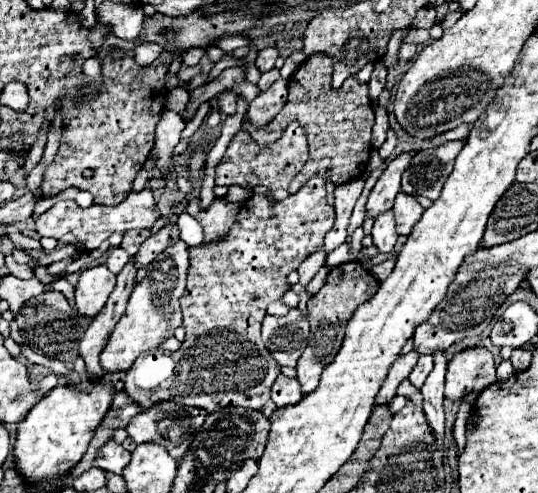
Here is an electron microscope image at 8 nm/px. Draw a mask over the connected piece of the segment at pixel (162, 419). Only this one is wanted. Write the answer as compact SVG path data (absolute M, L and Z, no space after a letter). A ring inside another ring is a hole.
M163 401L163 403L157 403L155 407L149 407L149 409L141 411L139 415L135 415L131 419L127 431L129 431L129 437L133 439L135 445L139 445L139 443L159 443L161 447L167 449L167 453L173 459L179 461L187 453L187 447L191 447L191 439L203 427L205 417L207 417L207 413L203 409L187 409L179 403Z

